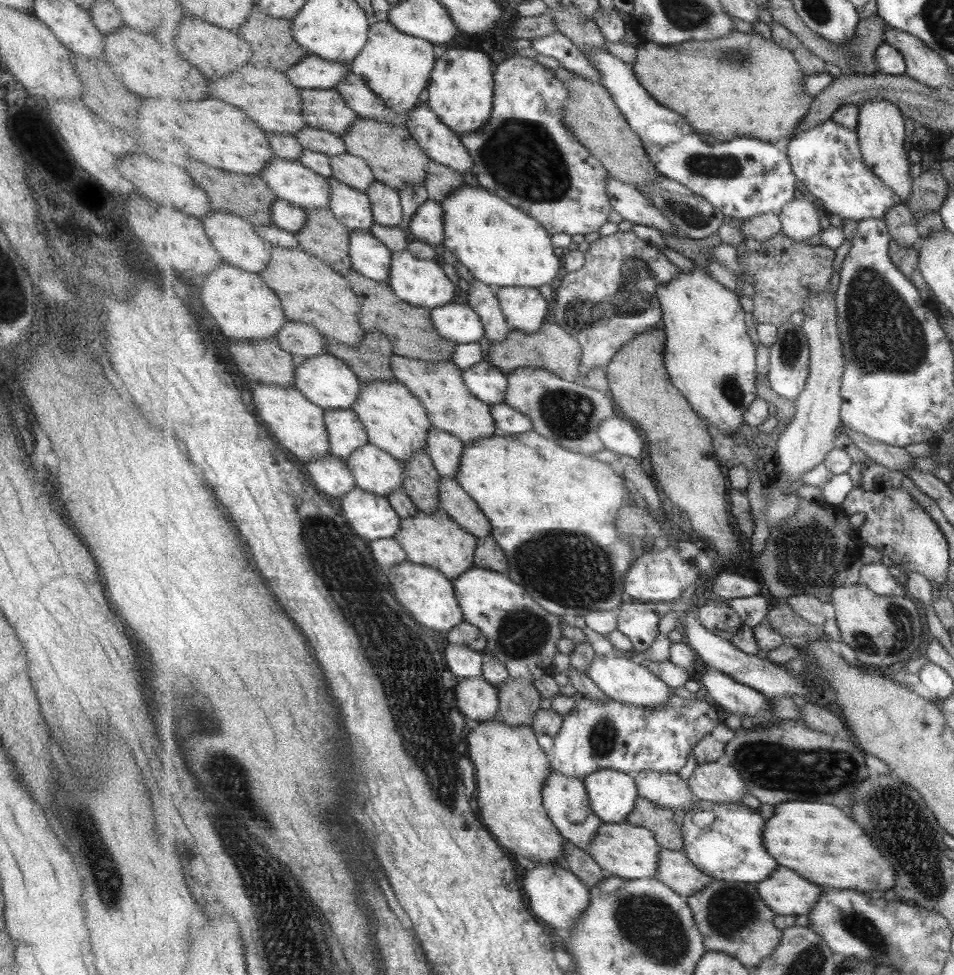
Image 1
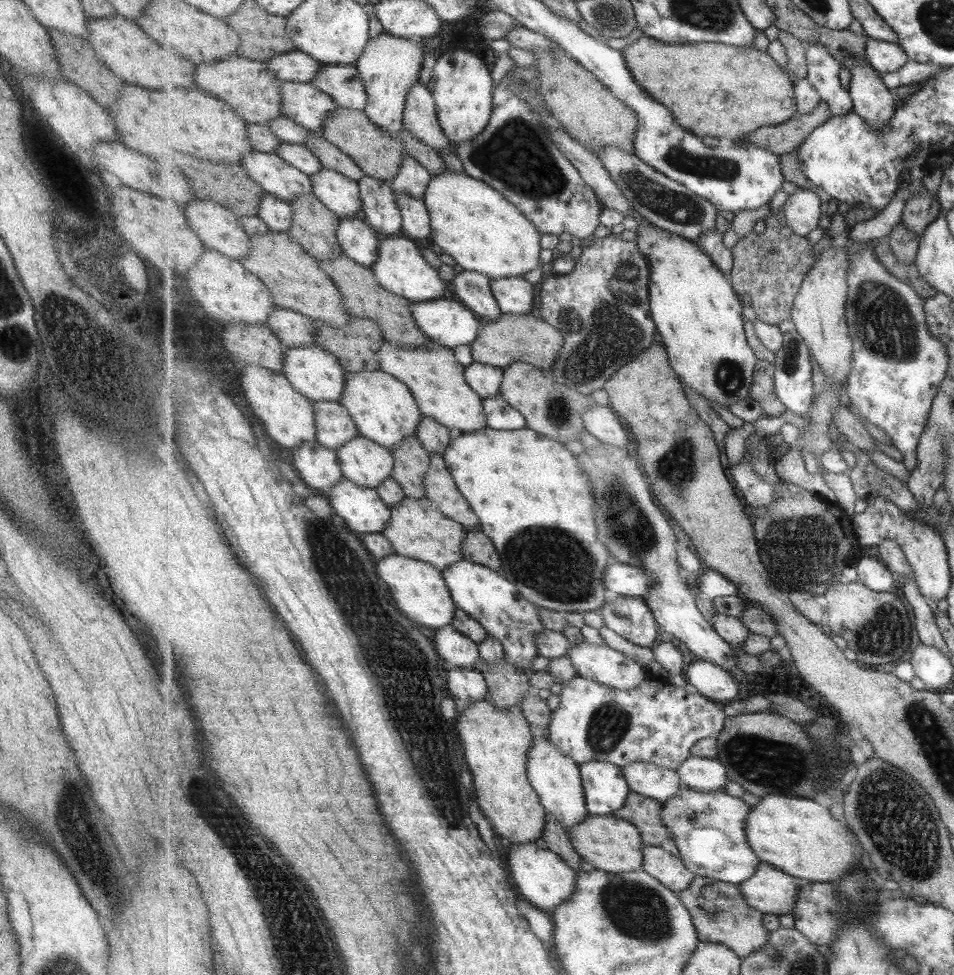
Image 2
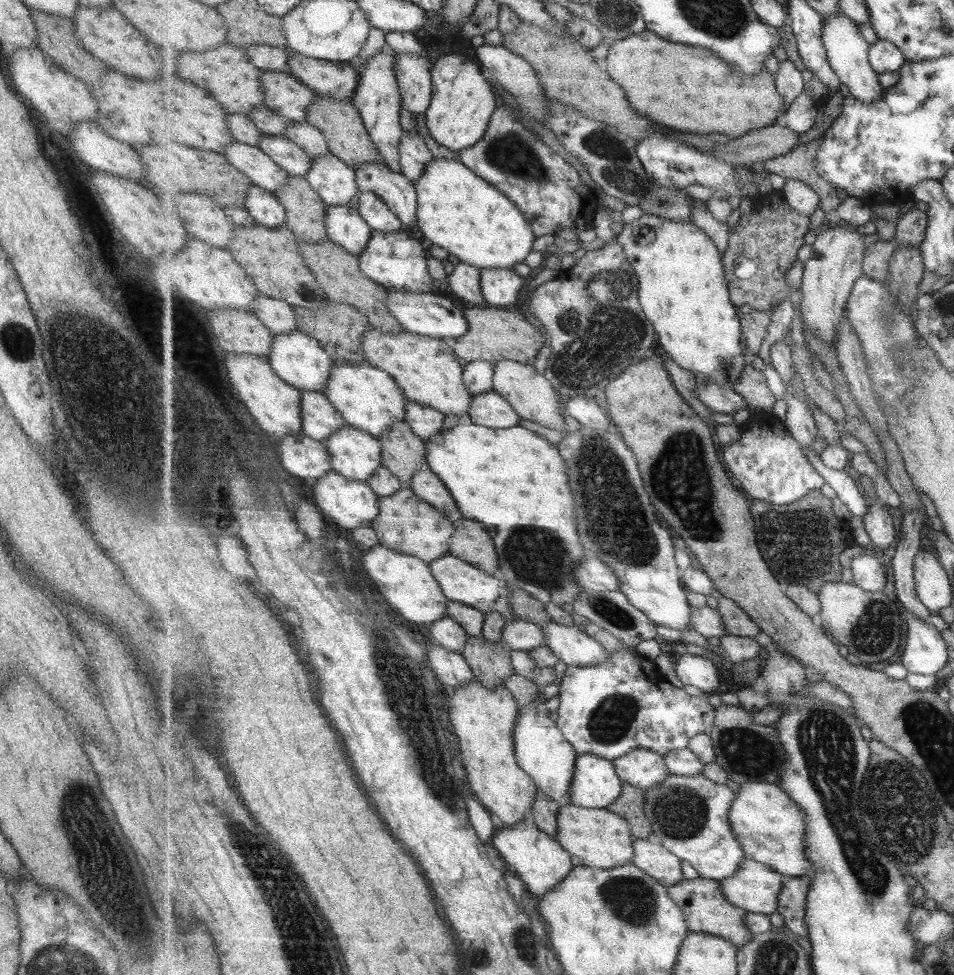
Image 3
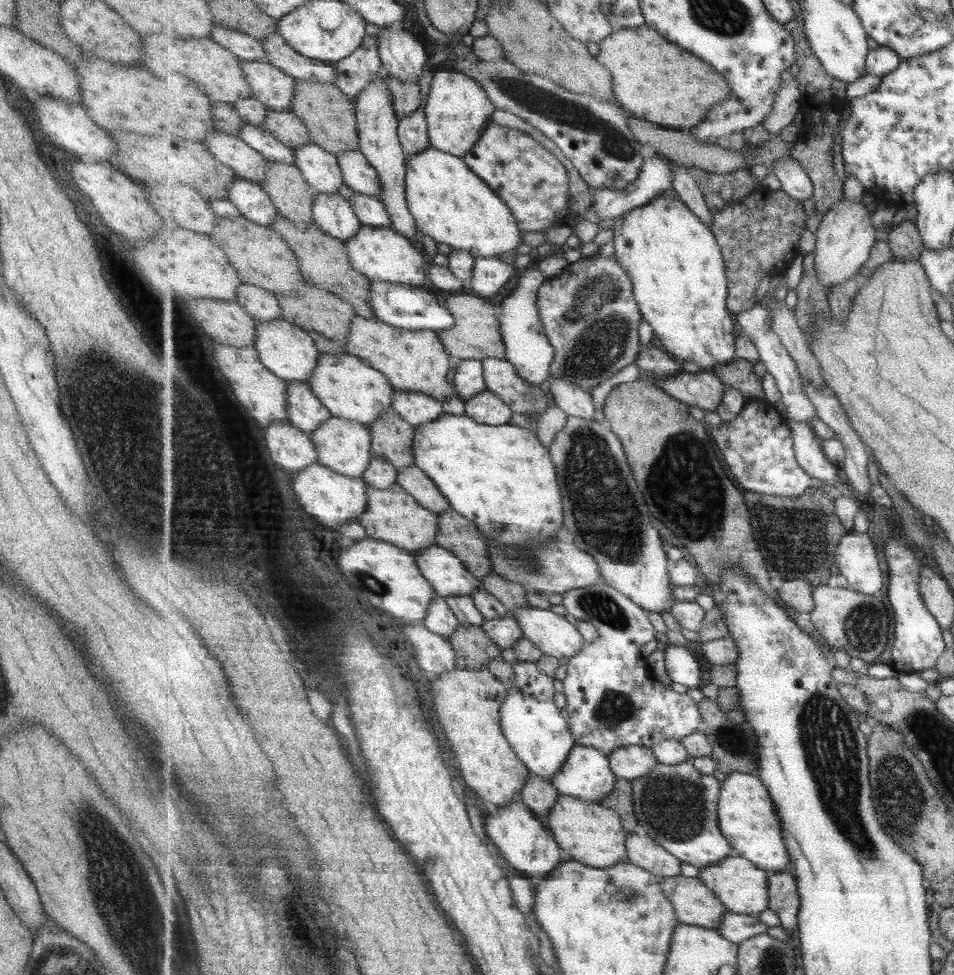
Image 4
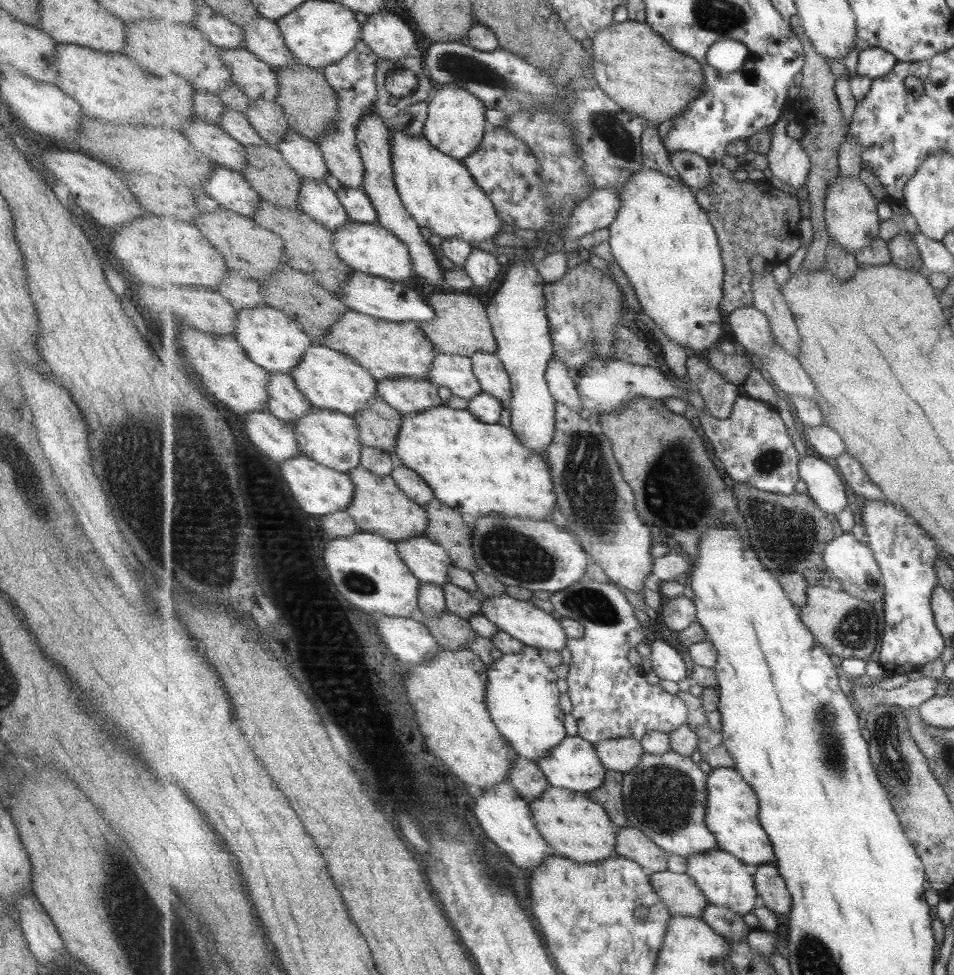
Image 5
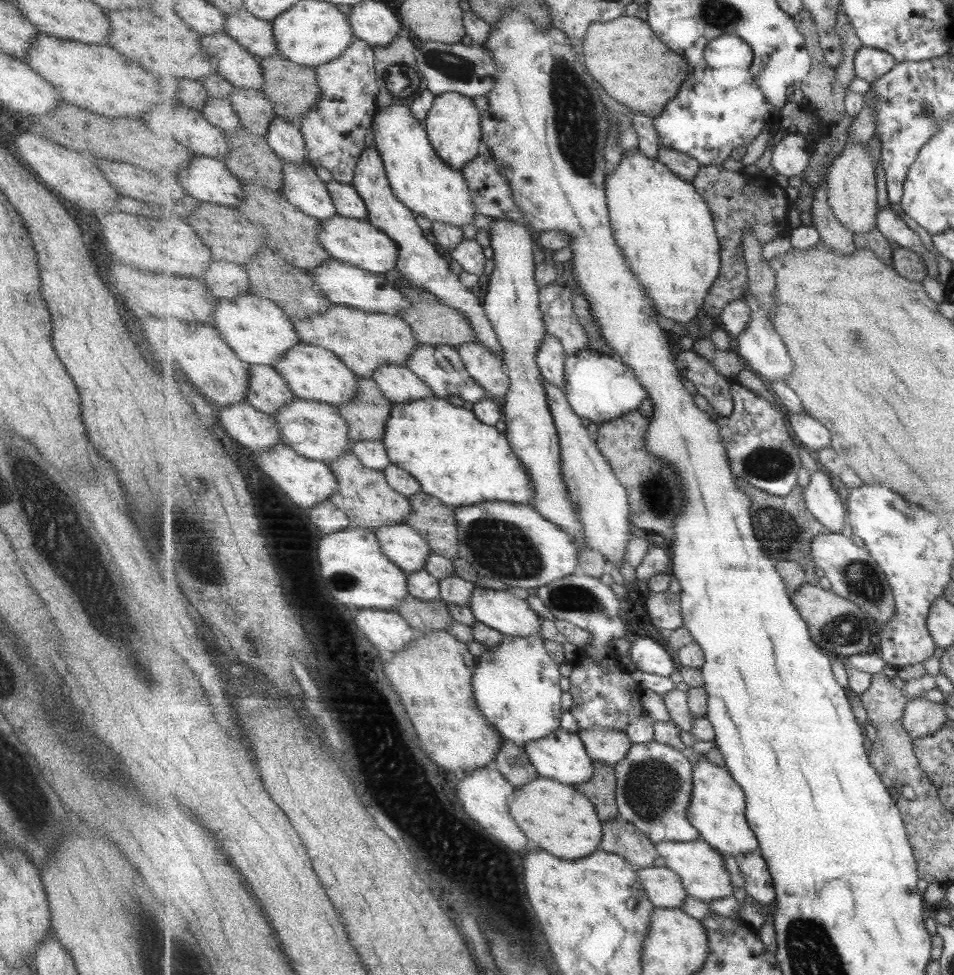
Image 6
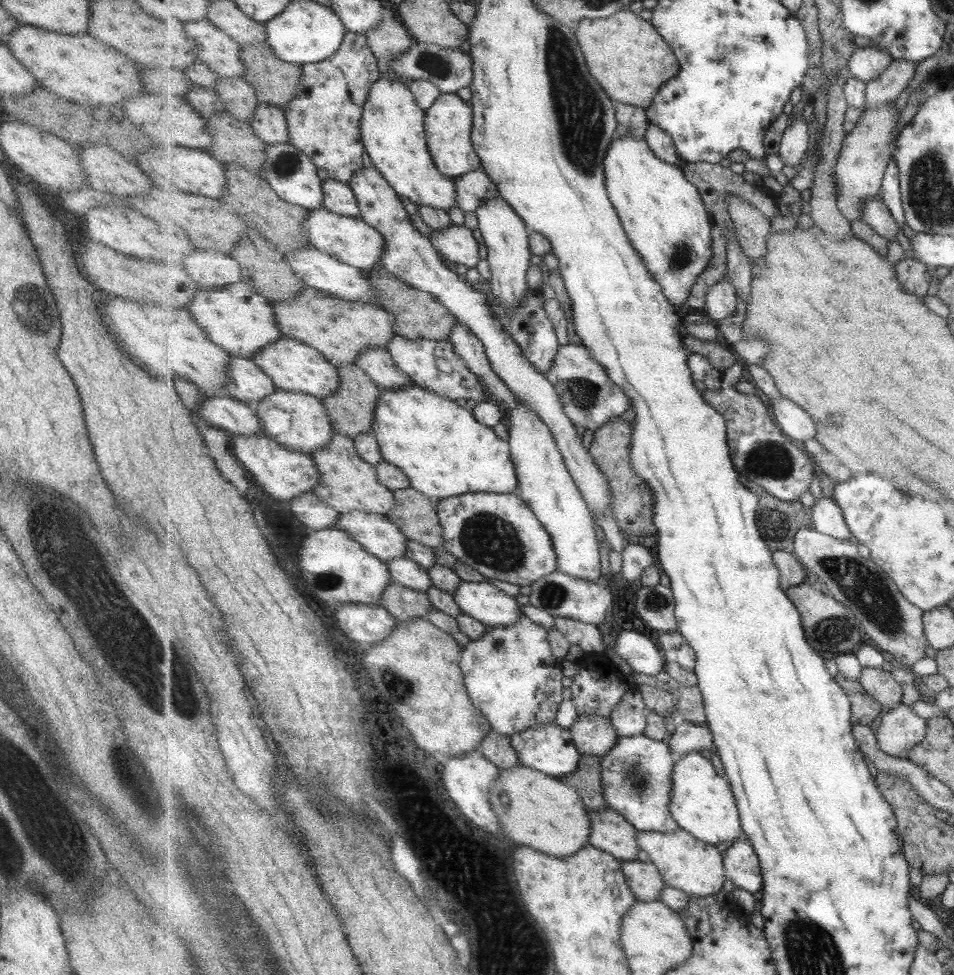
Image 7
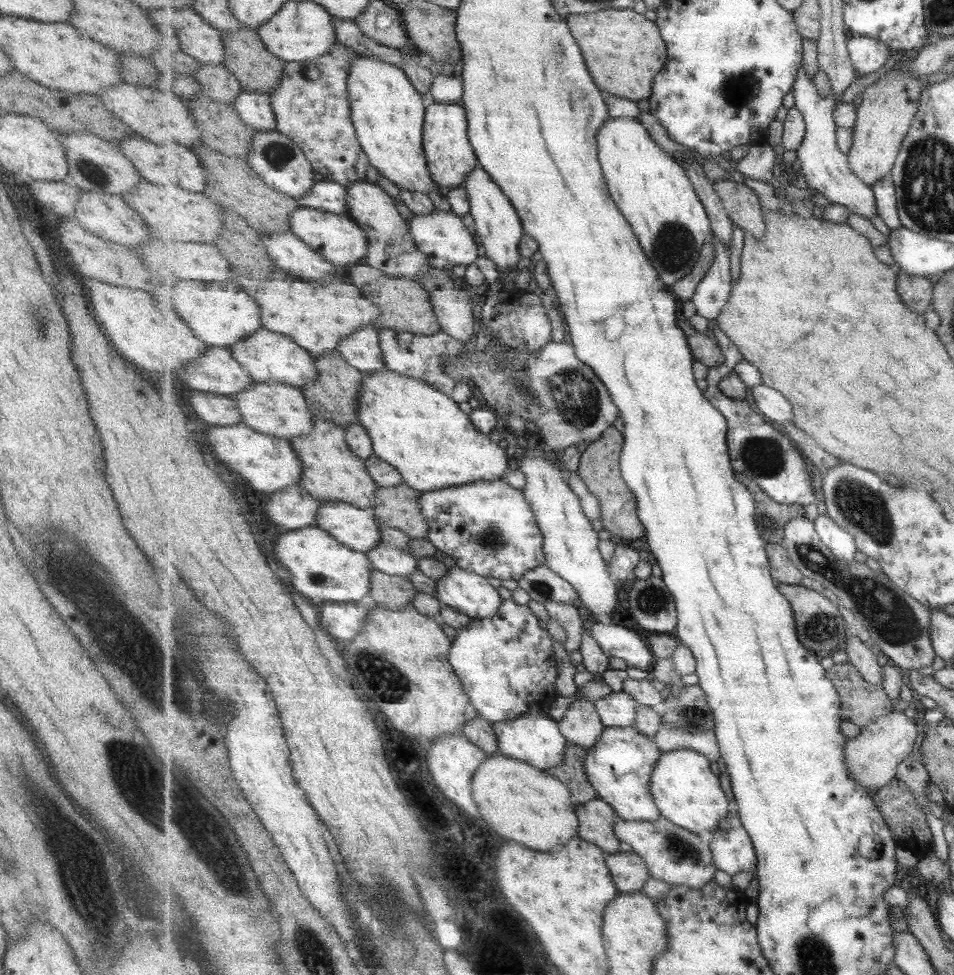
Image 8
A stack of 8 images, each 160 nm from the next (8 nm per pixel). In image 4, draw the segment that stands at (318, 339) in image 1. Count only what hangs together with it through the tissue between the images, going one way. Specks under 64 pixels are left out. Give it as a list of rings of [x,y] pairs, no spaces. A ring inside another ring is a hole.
[[[243,283],[239,288],[237,301],[258,322],[283,319],[283,310],[277,296],[269,290]]]

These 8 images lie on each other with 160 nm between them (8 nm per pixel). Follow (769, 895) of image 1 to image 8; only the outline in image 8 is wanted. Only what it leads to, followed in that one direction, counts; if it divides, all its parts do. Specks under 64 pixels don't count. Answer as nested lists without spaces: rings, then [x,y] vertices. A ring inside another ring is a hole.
[[[661,815],[656,821],[628,821],[622,819],[614,824],[618,839],[626,842],[639,856],[647,861],[650,876],[664,880],[671,885],[687,885],[702,887],[713,881],[718,869],[714,861],[714,853],[709,843],[701,840],[696,832],[691,832]]]

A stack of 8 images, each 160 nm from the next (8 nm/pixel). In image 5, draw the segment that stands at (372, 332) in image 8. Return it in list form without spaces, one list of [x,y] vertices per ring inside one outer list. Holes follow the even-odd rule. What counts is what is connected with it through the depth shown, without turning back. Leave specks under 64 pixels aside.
[[[403,377],[378,381],[377,394],[403,415],[411,415],[443,405],[437,387],[425,379]]]

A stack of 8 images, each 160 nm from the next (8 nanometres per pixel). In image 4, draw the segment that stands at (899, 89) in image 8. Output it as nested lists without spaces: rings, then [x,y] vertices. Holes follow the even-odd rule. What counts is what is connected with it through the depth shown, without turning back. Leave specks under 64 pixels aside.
[[[843,200],[831,207],[825,218],[820,222],[815,233],[817,243],[814,250],[818,264],[819,280],[825,292],[839,286],[842,282],[857,276],[862,266],[870,259],[871,251],[879,241],[879,230],[871,222],[871,212],[863,202]]]

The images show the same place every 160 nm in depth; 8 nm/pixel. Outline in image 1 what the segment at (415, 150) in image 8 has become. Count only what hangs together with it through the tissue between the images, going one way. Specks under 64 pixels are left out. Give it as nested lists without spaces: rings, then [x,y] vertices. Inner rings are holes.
[[[469,185],[463,186],[463,188],[459,188],[457,192],[447,195],[440,202],[440,205],[445,208],[447,222],[444,248],[447,248],[450,252],[454,253],[459,262],[465,266],[475,278],[482,280],[485,284],[491,285],[496,289],[500,287],[532,287],[538,289],[539,286],[543,286],[543,284],[553,284],[553,280],[557,278],[557,274],[559,274],[559,270],[561,270],[561,266],[559,266],[561,262],[559,262],[559,255],[555,255],[555,247],[553,248],[553,242],[551,242],[551,234],[550,232],[547,232],[545,227],[535,220],[534,217],[531,217],[529,213],[523,212],[523,209],[517,208],[515,205],[512,205],[510,201],[489,192],[489,190],[486,190],[483,187],[479,186],[473,188],[473,186]]]

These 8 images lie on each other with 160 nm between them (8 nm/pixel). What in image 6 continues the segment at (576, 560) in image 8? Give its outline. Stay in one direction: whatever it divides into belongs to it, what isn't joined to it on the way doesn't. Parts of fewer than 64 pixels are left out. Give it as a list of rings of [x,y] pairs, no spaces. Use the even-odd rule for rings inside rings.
[[[494,218],[492,220],[492,226],[489,229],[490,233],[490,242],[491,247],[493,250],[493,258],[495,259],[495,270],[493,271],[493,274],[490,276],[490,281],[488,285],[488,293],[486,294],[486,298],[484,300],[484,307],[487,313],[487,316],[489,317],[489,320],[494,324],[495,330],[498,332],[499,340],[501,341],[501,344],[504,348],[504,356],[503,360],[505,360],[506,364],[506,370],[507,374],[510,376],[511,379],[511,386],[510,391],[505,396],[504,403],[504,418],[506,419],[506,436],[507,439],[510,442],[510,445],[514,449],[514,453],[519,457],[519,460],[522,461],[523,466],[527,469],[527,472],[530,473],[531,480],[533,480],[534,483],[534,499],[531,499],[529,502],[529,505],[531,507],[534,507],[537,509],[537,512],[541,514],[541,516],[545,516],[547,520],[550,520],[553,524],[558,524],[559,528],[562,528],[567,534],[570,534],[570,537],[573,540],[574,545],[579,550],[579,555],[581,555],[581,550],[584,548],[584,546],[588,546],[588,540],[584,531],[584,524],[581,520],[580,514],[576,506],[574,505],[574,502],[572,501],[572,498],[570,497],[570,492],[567,486],[567,483],[565,482],[565,477],[563,474],[562,469],[562,448],[560,443],[560,437],[558,428],[556,427],[553,413],[550,409],[550,401],[549,396],[547,396],[546,393],[546,387],[543,382],[544,376],[542,375],[541,369],[538,365],[538,352],[539,349],[542,346],[542,342],[544,339],[544,336],[547,334],[546,330],[546,323],[545,320],[543,320],[543,313],[542,313],[542,298],[540,296],[540,289],[538,285],[538,280],[536,279],[535,273],[536,273],[536,263],[535,260],[533,260],[533,250],[535,250],[535,240],[533,240],[533,234],[529,232],[529,228],[525,228],[525,224],[520,225],[515,223],[513,220],[501,220],[501,218]]]

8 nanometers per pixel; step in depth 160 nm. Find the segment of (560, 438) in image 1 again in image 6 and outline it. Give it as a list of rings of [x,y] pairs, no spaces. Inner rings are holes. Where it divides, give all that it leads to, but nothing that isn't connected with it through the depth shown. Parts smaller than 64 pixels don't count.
[[[465,343],[457,349],[470,375],[486,388],[486,392],[491,397],[505,399],[511,386],[505,360],[481,343]]]

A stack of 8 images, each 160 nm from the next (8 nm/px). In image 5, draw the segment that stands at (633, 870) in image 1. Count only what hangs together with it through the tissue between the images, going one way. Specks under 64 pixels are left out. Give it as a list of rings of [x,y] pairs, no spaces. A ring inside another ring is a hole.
[[[551,785],[539,799],[530,803],[530,809],[539,832],[555,849],[556,857],[567,857],[580,863],[598,863],[616,855],[618,828],[606,808],[586,793]]]

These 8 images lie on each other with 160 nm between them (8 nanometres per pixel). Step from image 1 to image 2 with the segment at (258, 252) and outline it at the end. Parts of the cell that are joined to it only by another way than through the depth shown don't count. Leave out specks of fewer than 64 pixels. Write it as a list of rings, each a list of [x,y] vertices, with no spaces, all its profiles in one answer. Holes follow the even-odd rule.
[[[195,199],[183,206],[187,219],[199,236],[203,236],[206,248],[242,260],[250,255],[251,241],[245,228],[239,224],[234,212],[216,200]]]

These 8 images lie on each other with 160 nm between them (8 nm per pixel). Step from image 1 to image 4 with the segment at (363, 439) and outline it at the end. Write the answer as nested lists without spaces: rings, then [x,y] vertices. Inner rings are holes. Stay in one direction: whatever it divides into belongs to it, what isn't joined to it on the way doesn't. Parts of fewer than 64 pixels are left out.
[[[288,381],[288,420],[299,430],[312,433],[321,423],[332,416],[330,408],[315,396],[314,389],[307,382]]]

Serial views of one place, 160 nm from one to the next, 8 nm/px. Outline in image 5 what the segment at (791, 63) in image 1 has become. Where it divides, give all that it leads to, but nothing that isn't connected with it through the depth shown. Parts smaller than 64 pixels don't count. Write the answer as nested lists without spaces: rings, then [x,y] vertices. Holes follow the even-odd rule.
[[[631,19],[623,23],[614,22],[610,27],[602,28],[592,40],[591,55],[594,57],[592,70],[597,85],[603,89],[623,110],[631,111],[656,125],[682,115],[691,107],[699,95],[705,90],[705,74],[703,67],[695,58],[683,54],[663,38],[647,22]]]

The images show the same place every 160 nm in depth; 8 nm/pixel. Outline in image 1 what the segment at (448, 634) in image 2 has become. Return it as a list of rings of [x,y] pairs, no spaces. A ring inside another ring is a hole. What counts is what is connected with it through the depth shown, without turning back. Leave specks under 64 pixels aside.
[[[445,642],[443,646],[445,646],[444,655],[447,656],[447,664],[450,665],[451,672],[456,674],[457,680],[483,675],[483,664],[485,664],[483,652],[467,648],[463,644]]]

